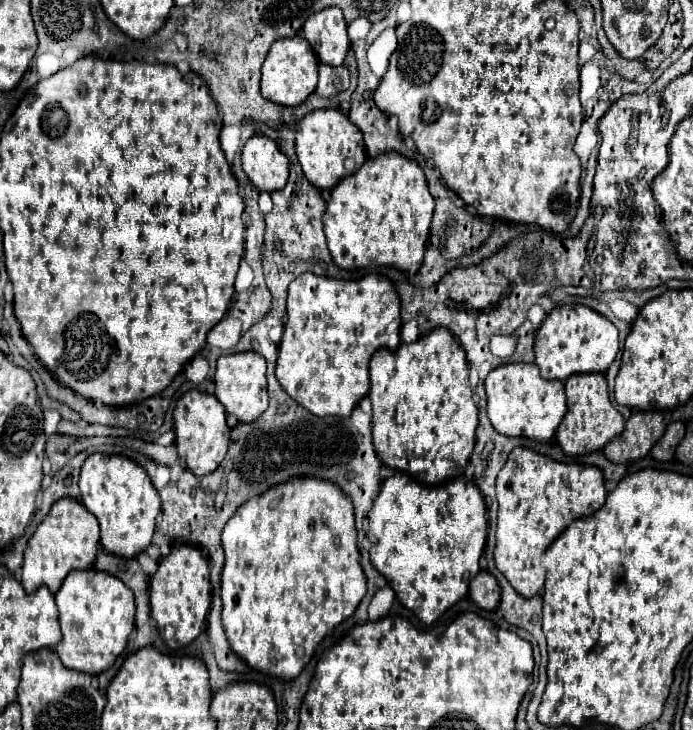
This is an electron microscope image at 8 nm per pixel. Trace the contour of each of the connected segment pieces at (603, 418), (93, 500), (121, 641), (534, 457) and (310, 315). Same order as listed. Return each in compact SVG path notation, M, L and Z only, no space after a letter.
M574 374L564 384L568 398L568 412L562 418L556 432L556 440L562 452L568 456L578 456L602 450L612 438L616 438L624 430L624 418L610 402L604 374Z
M92 454L80 472L80 492L80 502L96 516L100 524L100 542L110 554L136 558L148 548L160 512L160 496L142 466L124 456Z
M72 570L56 592L56 604L60 608L62 642L56 646L56 654L64 668L100 674L110 668L122 654L128 642L128 634L134 628L134 598L132 590L124 586L116 576L98 570Z
M516 448L504 468L500 470L496 478L496 494L498 494L498 532L496 532L496 548L494 548L494 562L496 568L506 576L506 580L512 584L512 588L522 594L524 598L536 596L544 588L544 576L546 568L542 566L544 550L554 542L556 536L562 534L562 530L584 516L594 514L604 506L606 500L606 488L604 488L604 476L600 474L600 468L590 464L562 464L554 462L548 456L542 456L530 448Z
M312 272L300 274L288 290L288 320L278 346L276 378L280 386L316 416L350 416L368 394L368 362L380 348L396 350L400 344L400 300L388 278L368 274L360 280L334 280Z

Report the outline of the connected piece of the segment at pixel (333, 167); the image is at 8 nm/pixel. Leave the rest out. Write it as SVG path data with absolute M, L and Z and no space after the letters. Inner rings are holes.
M314 110L306 114L296 130L296 154L304 176L318 190L332 190L340 178L352 176L364 162L366 150L360 128L354 126L340 110Z

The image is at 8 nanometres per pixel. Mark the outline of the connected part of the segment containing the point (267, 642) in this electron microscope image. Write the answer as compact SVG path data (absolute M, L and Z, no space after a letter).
M318 478L288 480L240 506L224 526L222 546L226 552L222 570L222 624L232 652L262 674L282 682L296 680L320 640L342 620L350 618L366 594L352 502L332 482Z

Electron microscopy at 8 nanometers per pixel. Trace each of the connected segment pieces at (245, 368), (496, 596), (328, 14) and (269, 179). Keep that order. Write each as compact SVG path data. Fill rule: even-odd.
M236 352L236 354L220 356L214 374L214 384L216 384L216 392L214 392L216 398L224 404L228 414L238 418L238 422L254 422L268 408L266 362L264 358L260 358L260 354Z
M482 570L472 582L470 582L470 590L468 596L472 602L476 602L480 608L484 610L494 610L500 602L500 586L496 582L496 578Z
M330 6L312 14L304 22L302 32L322 64L342 66L344 56L350 48L346 28L348 26L344 16L340 14L340 8Z
M254 134L244 144L240 158L246 176L258 190L274 192L286 184L290 162L272 138Z

